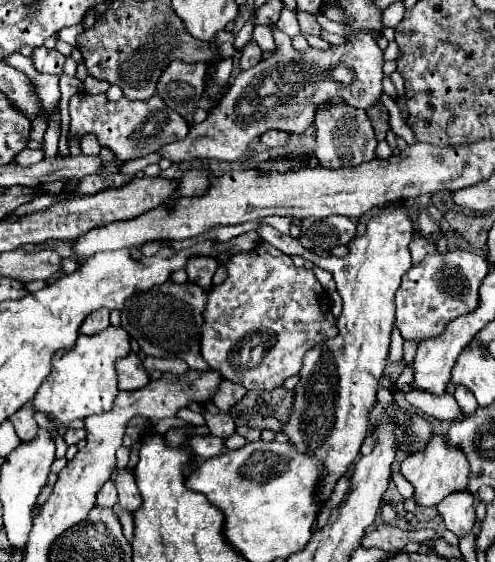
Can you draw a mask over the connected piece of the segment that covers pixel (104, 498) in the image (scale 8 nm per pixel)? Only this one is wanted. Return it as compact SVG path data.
M111 480L105 482L105 486L97 492L97 506L101 508L117 508L117 490Z

